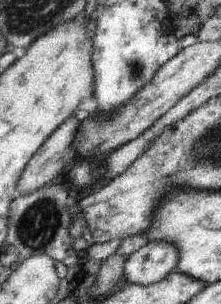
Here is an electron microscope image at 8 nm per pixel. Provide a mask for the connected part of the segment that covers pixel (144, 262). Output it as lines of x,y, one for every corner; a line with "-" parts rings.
151,242
128,256
125,278
131,284
148,286
176,271
179,250
167,242

